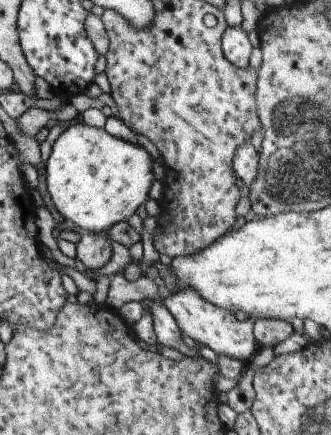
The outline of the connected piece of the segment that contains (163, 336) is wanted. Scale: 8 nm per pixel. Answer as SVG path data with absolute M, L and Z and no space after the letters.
M144 298L145 306L151 316L153 331L160 345L180 351L183 356L190 358L200 357L199 353L191 347L186 347L180 340L181 330L174 317L163 305L163 301L152 301Z

